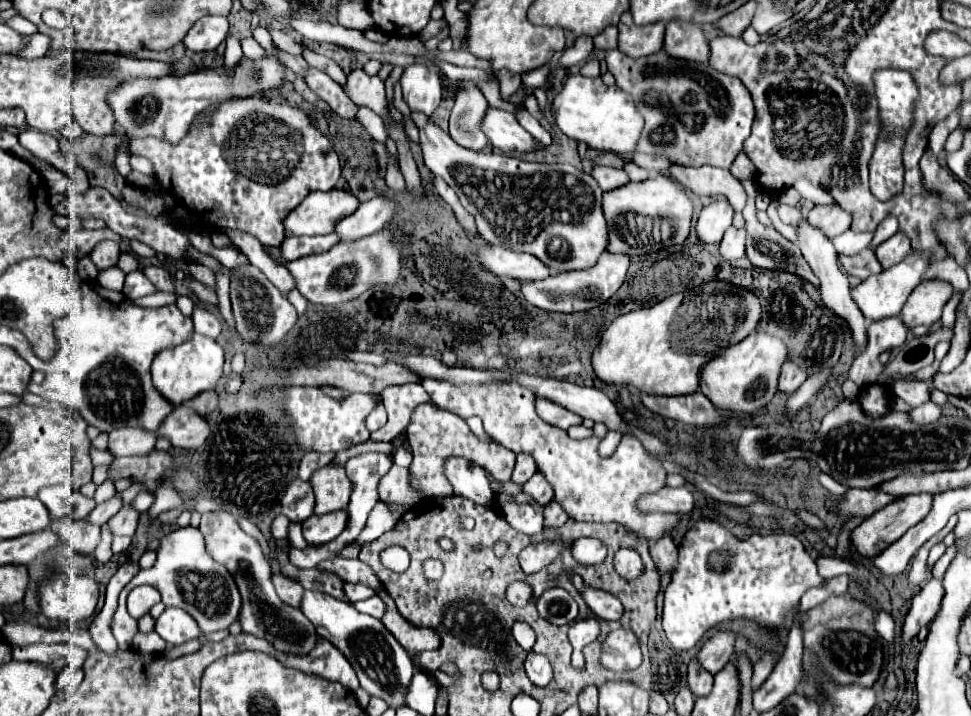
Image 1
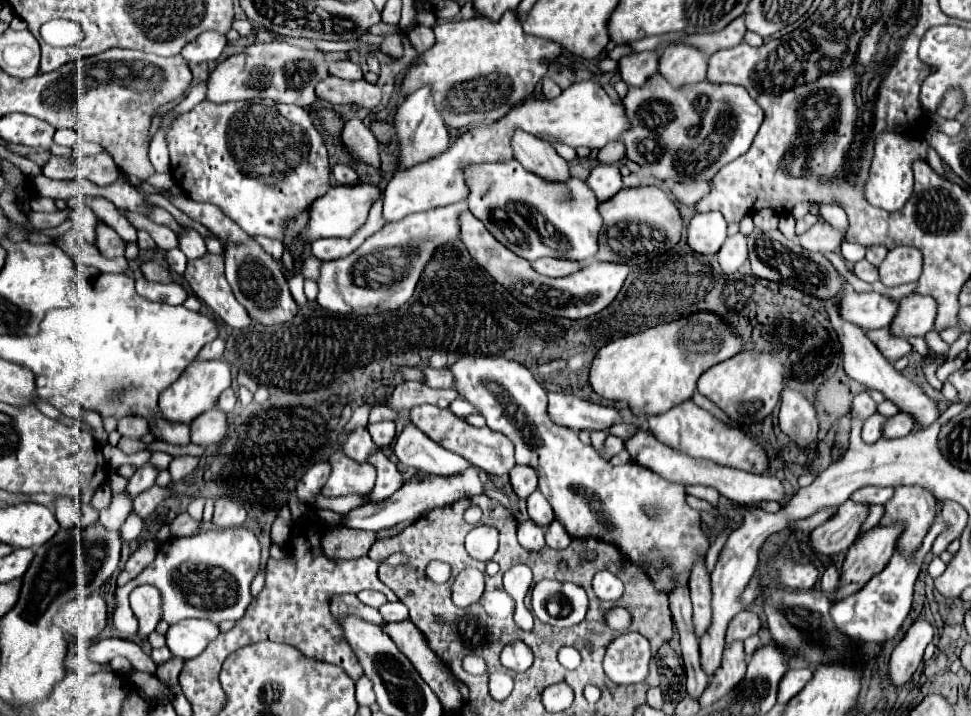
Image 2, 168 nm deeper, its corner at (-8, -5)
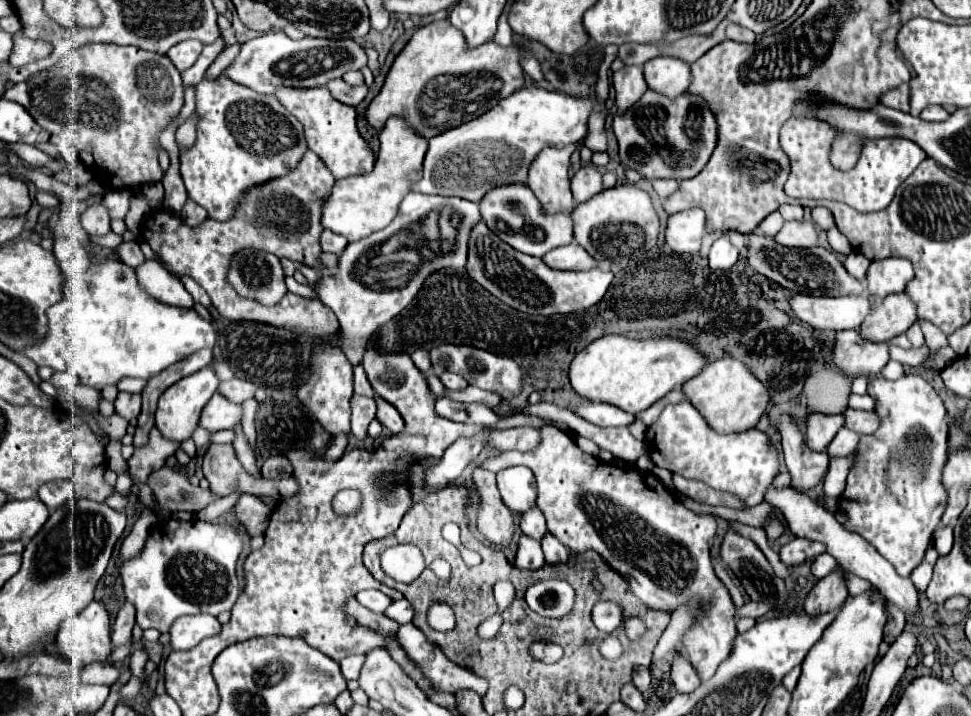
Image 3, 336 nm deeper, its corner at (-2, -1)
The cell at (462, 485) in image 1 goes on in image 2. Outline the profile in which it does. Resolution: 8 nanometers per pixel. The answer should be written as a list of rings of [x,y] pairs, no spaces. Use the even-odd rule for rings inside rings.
[[[407,425],[401,431],[393,451],[395,451],[397,459],[401,461],[401,465],[413,467],[417,471],[425,471],[431,475],[451,477],[451,475],[459,475],[471,467],[471,463],[467,459],[433,443],[425,433],[421,433],[413,425]]]

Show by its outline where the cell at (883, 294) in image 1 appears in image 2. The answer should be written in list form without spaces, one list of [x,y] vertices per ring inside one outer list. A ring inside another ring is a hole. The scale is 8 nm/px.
[[[847,291],[841,299],[841,315],[863,329],[889,327],[897,317],[899,303],[881,293]]]

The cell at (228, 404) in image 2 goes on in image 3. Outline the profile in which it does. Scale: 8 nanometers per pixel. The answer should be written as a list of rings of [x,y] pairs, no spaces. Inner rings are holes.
[[[233,377],[231,381],[223,381],[219,385],[219,393],[223,393],[233,403],[243,403],[243,401],[255,397],[255,391],[257,391],[255,383],[243,381],[243,379],[237,379],[237,377]]]

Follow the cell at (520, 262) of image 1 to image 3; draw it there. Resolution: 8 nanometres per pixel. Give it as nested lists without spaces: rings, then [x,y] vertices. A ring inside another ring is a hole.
[[[569,243],[563,247],[557,247],[553,251],[549,251],[543,261],[553,267],[553,269],[575,269],[575,271],[589,271],[591,267],[597,267],[597,259],[593,259],[583,247],[579,247],[577,243]]]

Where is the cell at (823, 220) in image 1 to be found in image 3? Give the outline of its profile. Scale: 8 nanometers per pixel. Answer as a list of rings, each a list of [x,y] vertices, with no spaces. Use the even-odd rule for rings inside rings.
[[[787,221],[775,235],[775,243],[785,247],[815,247],[817,225],[813,221]]]

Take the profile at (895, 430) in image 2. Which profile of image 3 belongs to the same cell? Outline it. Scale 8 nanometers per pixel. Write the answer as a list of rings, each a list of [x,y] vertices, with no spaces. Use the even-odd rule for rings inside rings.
[[[845,409],[843,411],[845,417],[845,425],[847,429],[855,431],[855,433],[871,433],[875,431],[875,427],[879,425],[879,419],[873,411],[857,411],[857,409]]]

